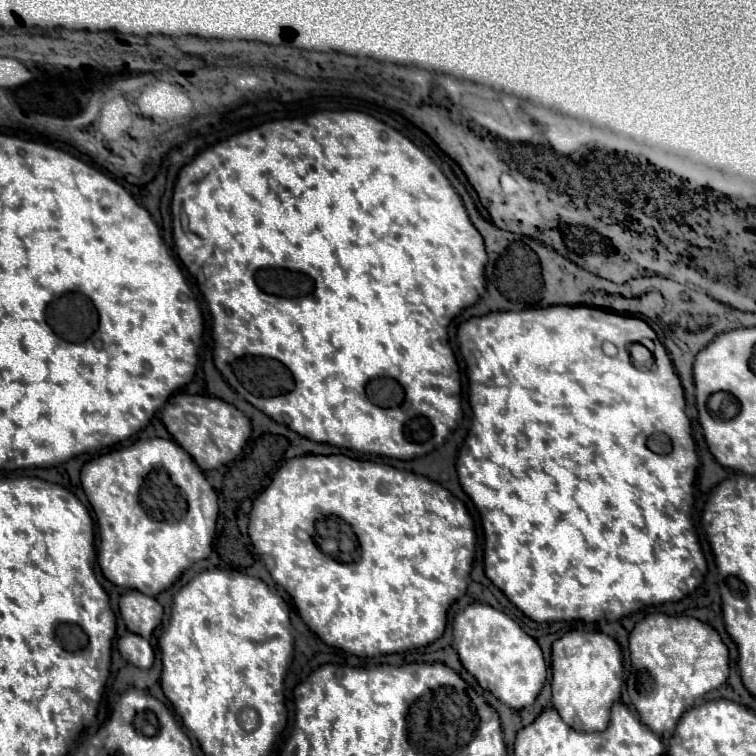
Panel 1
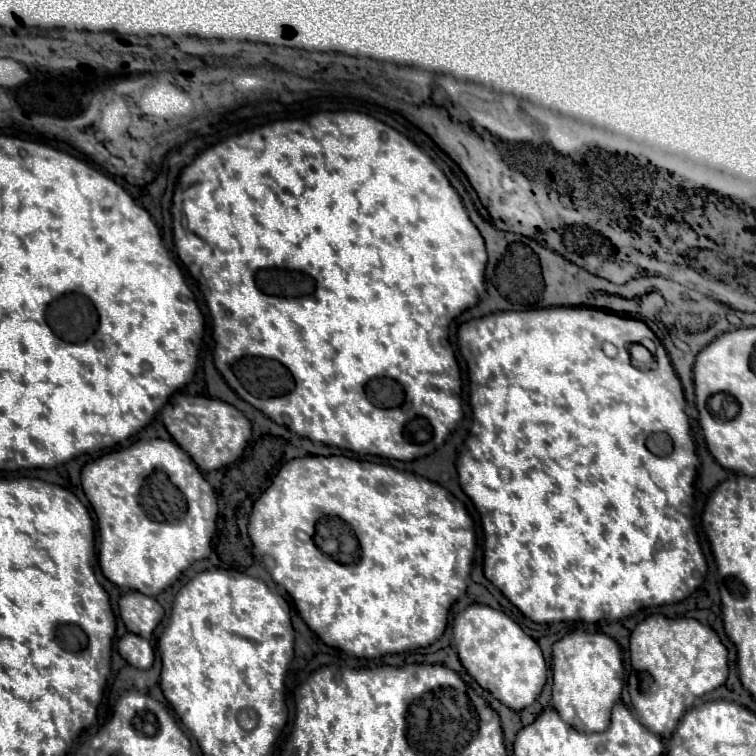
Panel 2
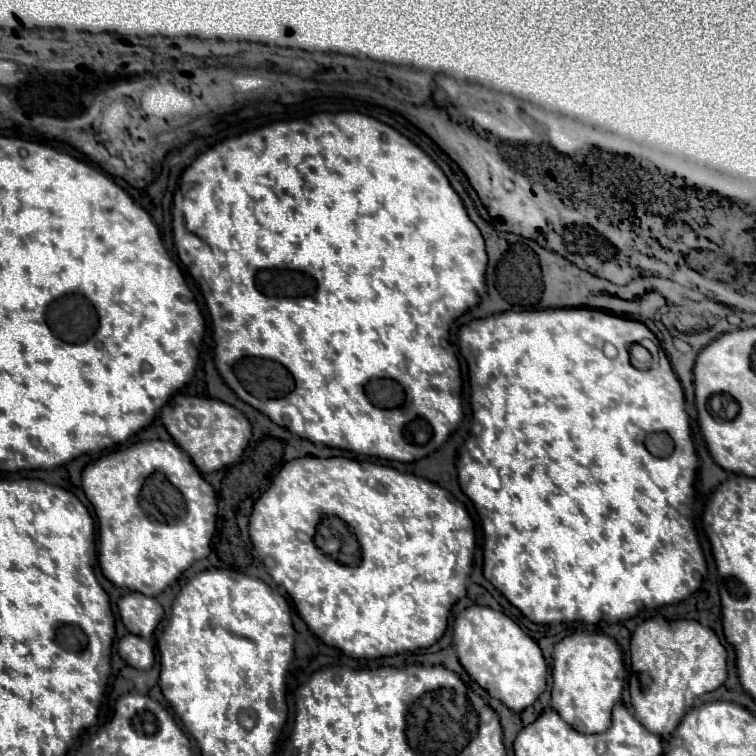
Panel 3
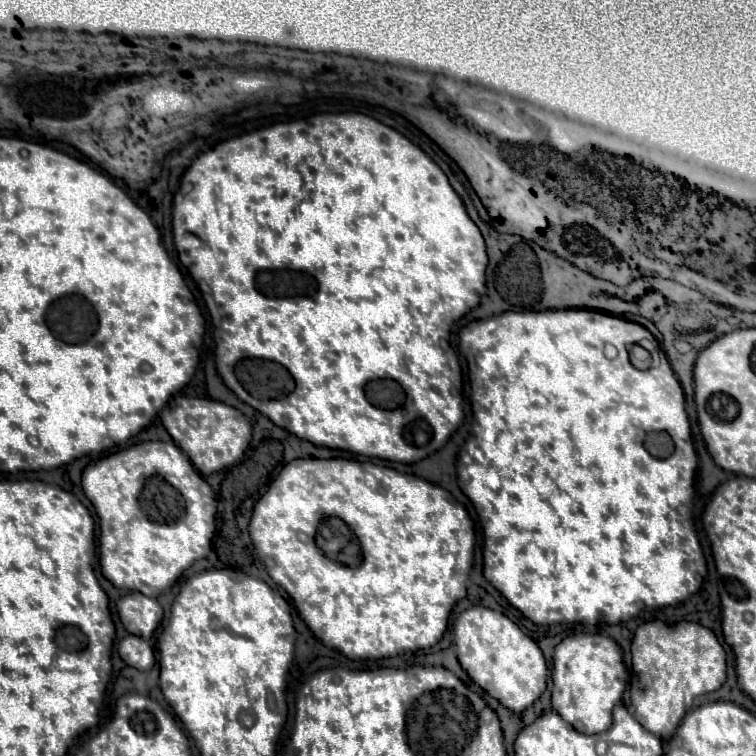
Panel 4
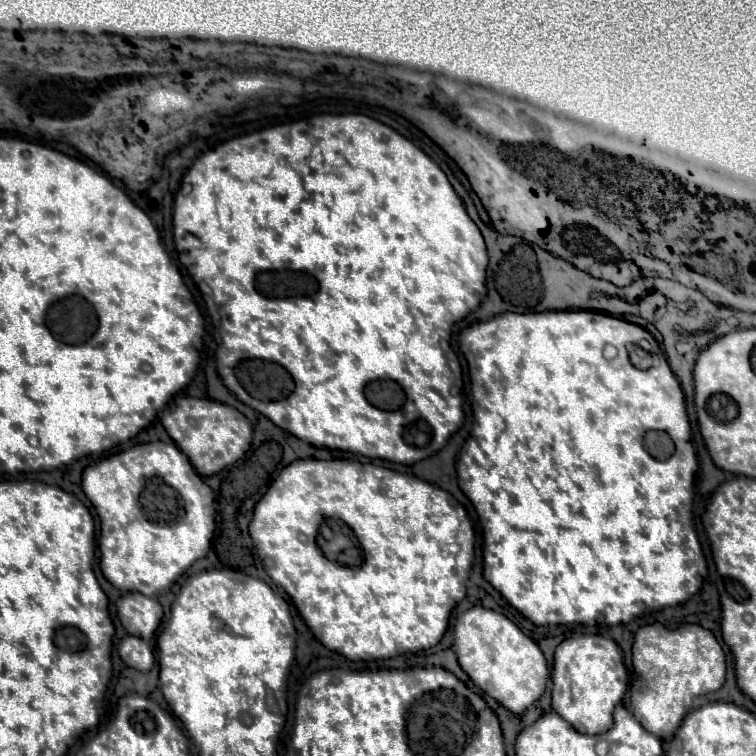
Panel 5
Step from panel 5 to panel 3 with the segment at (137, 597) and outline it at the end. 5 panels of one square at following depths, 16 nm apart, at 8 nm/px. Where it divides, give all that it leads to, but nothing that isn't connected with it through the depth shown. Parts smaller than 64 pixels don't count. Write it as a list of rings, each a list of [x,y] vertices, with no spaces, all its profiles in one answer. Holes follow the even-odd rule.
[[[128,592],[118,600],[118,612],[128,632],[150,640],[154,628],[160,624],[164,610],[156,598],[144,596],[140,592]]]

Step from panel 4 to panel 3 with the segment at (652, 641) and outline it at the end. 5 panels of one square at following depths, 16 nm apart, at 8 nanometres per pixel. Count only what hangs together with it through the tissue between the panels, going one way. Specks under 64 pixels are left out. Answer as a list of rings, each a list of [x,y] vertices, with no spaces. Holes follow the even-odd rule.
[[[662,616],[644,620],[630,638],[630,656],[632,670],[638,676],[638,684],[632,688],[636,718],[644,728],[664,740],[674,734],[684,716],[684,702],[720,688],[728,678],[726,648],[712,628],[696,620],[666,620]]]

